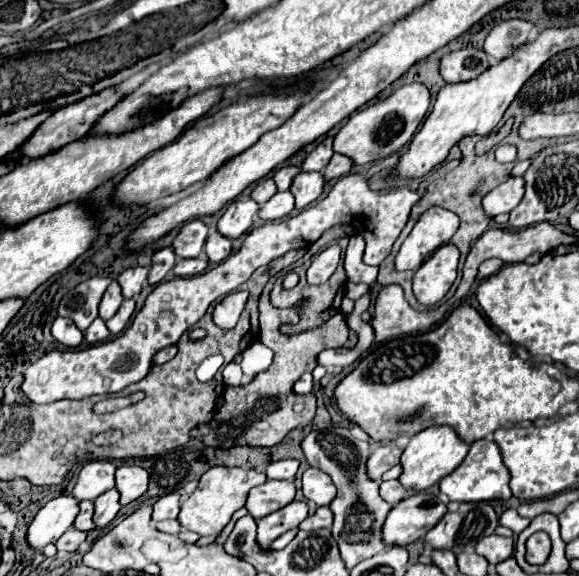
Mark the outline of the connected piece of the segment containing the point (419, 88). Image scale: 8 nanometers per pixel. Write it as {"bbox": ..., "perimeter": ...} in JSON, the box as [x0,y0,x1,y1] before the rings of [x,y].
{"bbox":[333,84,429,166],"perimeter":[[[423,84],[401,86],[387,100],[367,106],[361,112],[353,114],[347,120],[347,124],[337,132],[333,140],[333,148],[335,152],[349,156],[359,166],[387,158],[395,152],[401,152],[411,142],[427,110],[429,110],[429,90]]]}

